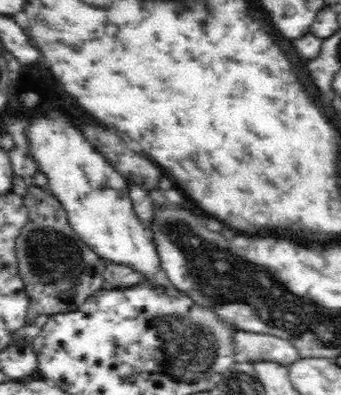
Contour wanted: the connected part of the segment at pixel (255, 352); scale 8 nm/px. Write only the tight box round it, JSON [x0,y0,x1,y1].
[231,331,299,366]

